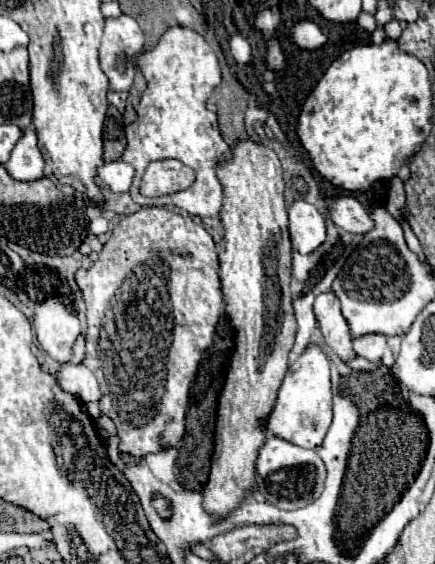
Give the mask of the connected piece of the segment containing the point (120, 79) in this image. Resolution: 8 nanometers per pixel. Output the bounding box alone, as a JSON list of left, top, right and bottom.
[99,16,143,92]

